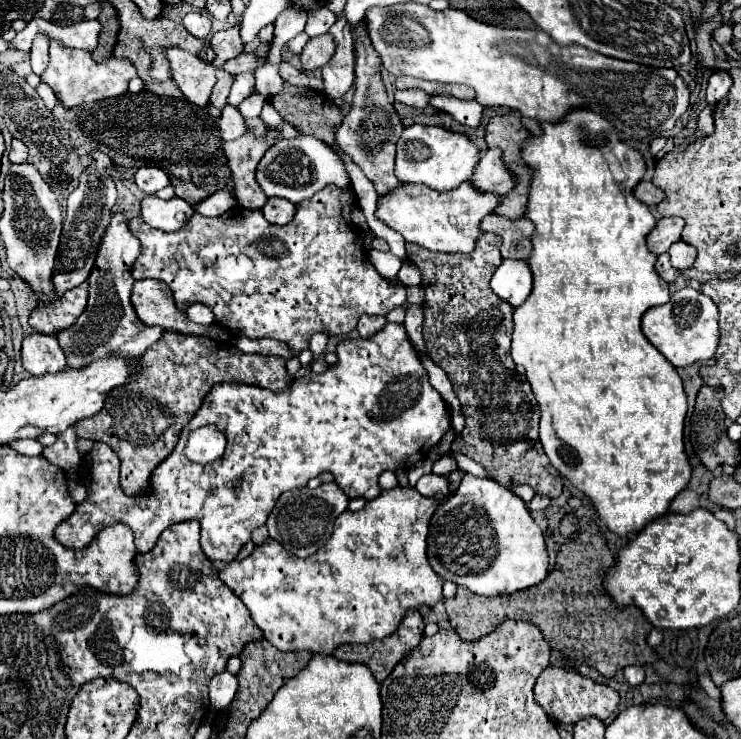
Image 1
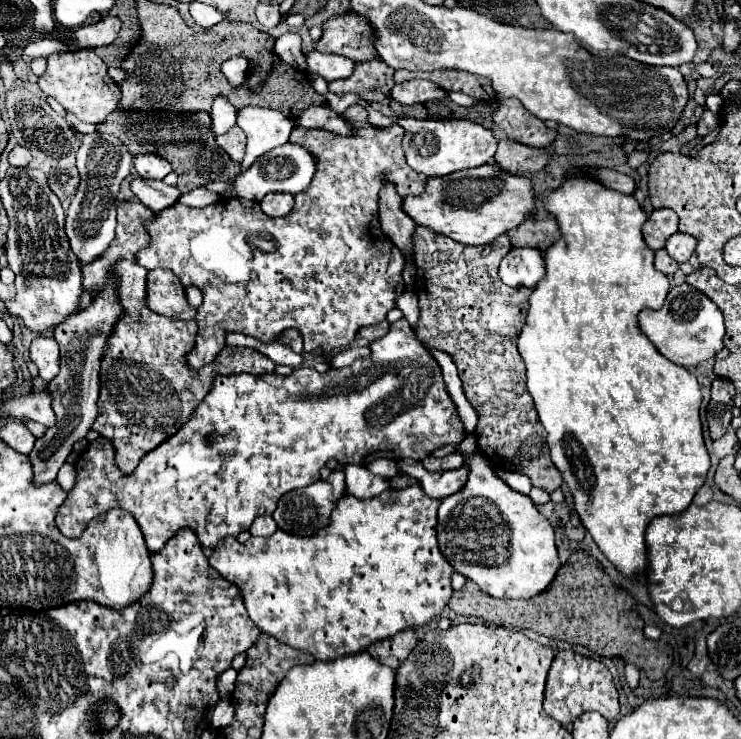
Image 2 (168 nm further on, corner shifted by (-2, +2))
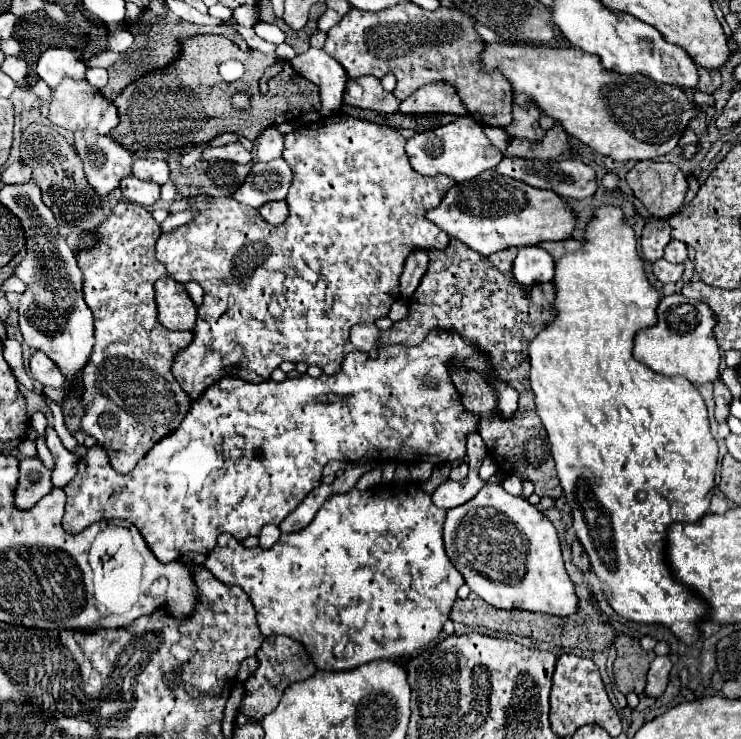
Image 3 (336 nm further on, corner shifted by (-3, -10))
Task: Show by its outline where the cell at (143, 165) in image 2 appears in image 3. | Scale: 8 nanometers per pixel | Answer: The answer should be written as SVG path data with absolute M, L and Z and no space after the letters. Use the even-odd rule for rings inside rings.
M139 158L133 164L133 176L139 180L151 180L157 184L165 184L169 180L169 166L165 160Z

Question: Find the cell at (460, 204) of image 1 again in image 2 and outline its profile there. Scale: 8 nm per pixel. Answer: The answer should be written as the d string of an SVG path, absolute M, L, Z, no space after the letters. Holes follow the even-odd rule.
M484 164L466 172L454 172L454 176L428 178L424 192L418 196L406 196L402 210L416 222L434 230L438 236L452 238L466 246L490 244L496 236L516 228L534 210L532 184L528 178L506 174L498 164Z

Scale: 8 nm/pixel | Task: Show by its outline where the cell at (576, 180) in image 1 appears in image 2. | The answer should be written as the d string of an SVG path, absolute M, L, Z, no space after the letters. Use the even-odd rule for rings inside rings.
M574 168L574 172L566 172L564 182L542 200L544 210L554 216L554 220L560 226L560 238L544 252L546 262L546 276L536 284L532 296L530 296L530 308L526 316L526 324L518 336L518 352L522 360L526 362L526 386L528 392L534 398L538 418L542 426L546 428L548 436L548 448L550 458L554 466L560 470L564 482L568 484L572 496L574 496L574 508L586 528L586 532L594 538L598 548L604 552L604 556L624 574L644 574L646 570L646 544L644 544L644 532L652 518L664 516L664 514L680 514L686 510L696 494L696 490L704 484L706 472L710 468L710 456L704 446L702 438L702 424L700 424L700 388L696 382L696 376L690 374L684 366L678 366L664 358L654 344L642 334L638 324L638 314L644 308L662 308L668 292L670 282L668 278L654 268L654 250L650 250L642 236L642 226L648 220L646 210L638 204L634 196L620 194L616 190L606 188L602 182L594 180L592 172L588 168Z

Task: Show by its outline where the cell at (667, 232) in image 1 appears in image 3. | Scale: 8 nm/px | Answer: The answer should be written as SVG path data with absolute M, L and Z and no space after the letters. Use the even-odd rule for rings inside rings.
M667 220L647 222L641 234L641 254L647 262L663 258L663 248L671 240L671 226Z

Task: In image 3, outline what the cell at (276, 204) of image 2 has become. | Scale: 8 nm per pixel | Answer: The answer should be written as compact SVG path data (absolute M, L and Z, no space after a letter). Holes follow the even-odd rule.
M267 202L259 208L259 212L269 224L283 224L285 218L289 216L287 202Z

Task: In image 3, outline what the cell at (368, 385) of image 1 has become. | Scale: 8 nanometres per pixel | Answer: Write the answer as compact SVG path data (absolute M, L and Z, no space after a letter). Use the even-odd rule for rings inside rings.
M431 330L427 334L427 338L419 344L419 346L385 346L379 348L377 358L369 358L369 354L365 352L349 352L341 364L339 374L335 376L327 376L321 374L319 378L311 378L309 374L303 374L299 378L285 378L283 382L273 382L273 380L265 380L259 384L253 382L245 382L241 378L221 378L215 384L211 384L211 388L207 388L189 408L187 416L183 418L183 422L179 424L179 428L171 434L167 434L163 440L159 440L143 460L139 460L139 464L129 472L129 474L117 474L111 464L109 464L109 456L107 452L95 444L89 448L87 456L83 456L77 464L77 476L73 478L73 482L69 482L63 490L67 494L67 506L65 506L65 516L63 516L63 528L71 534L77 534L81 530L85 530L87 526L91 526L93 522L99 520L107 520L107 518L125 518L131 524L137 526L137 530L141 532L141 536L145 538L147 546L151 548L151 552L155 554L155 558L163 564L179 560L183 554L209 554L215 548L215 540L219 534L223 532L231 532L235 536L235 540L245 540L247 536L259 536L261 528L265 524L275 524L279 526L287 514L291 514L301 502L303 498L321 484L321 470L329 460L343 460L343 462L351 462L363 456L375 458L379 464L381 462L399 462L399 464L415 464L415 462L431 462L431 464L439 464L439 462L453 462L453 460L463 460L465 458L465 440L471 432L477 432L479 428L479 416L465 410L461 404L461 396L451 380L451 372L449 366L453 364L453 354L467 354L467 368L477 368L479 374L483 374L487 378L487 382L493 386L495 394L497 394L497 408L495 414L501 418L511 418L517 412L517 400L519 394L515 388L511 388L509 384L501 382L495 374L493 374L493 364L491 358L485 352L477 350L477 344L471 344L469 340L463 340L463 336L459 336L459 332L455 330Z

